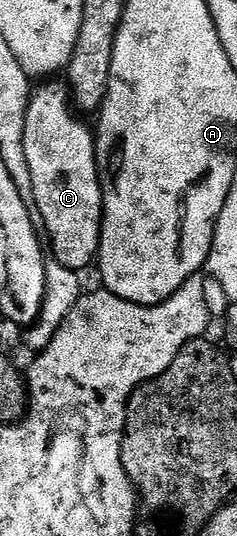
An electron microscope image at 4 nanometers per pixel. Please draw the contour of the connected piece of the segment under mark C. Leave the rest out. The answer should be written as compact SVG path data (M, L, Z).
M48 79L37 84L28 101L24 146L26 163L30 163L30 176L34 178L34 203L42 211L42 223L46 223L46 241L50 252L62 267L84 271L97 260L100 252L100 224L104 222L104 192L100 186L100 168L96 162L96 139L90 125L78 115L72 104L72 94L67 84Z

